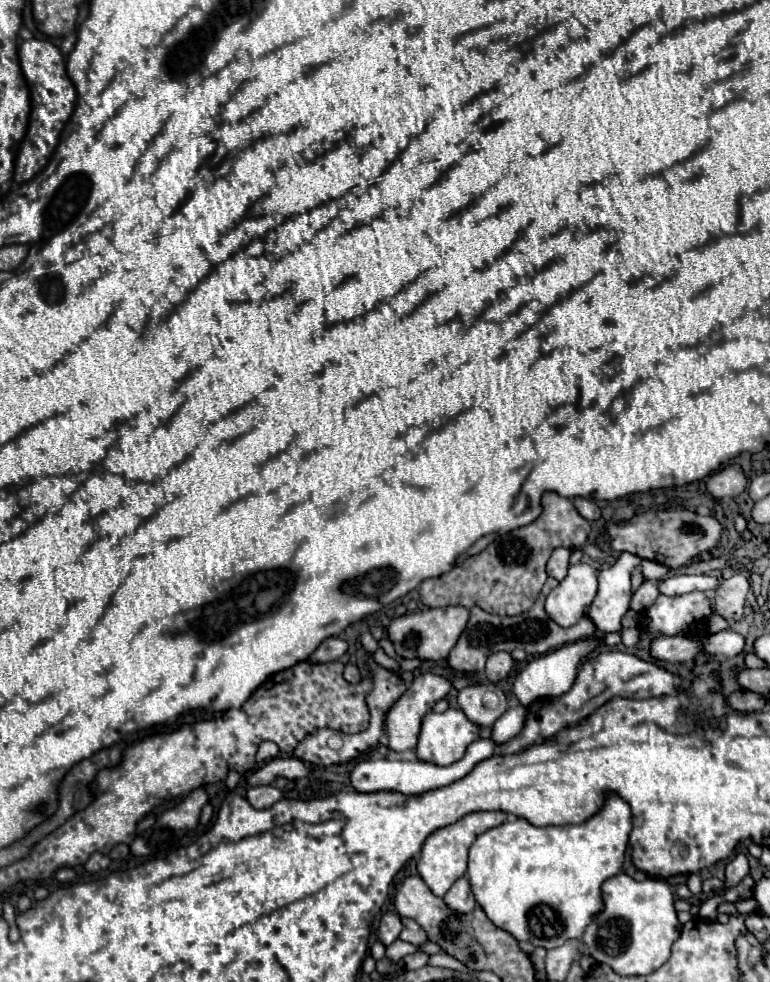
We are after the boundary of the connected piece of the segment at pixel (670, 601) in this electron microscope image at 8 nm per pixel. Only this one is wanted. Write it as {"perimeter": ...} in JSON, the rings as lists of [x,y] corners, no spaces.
{"perimeter":[[[690,592],[682,596],[658,596],[658,600],[646,610],[650,628],[660,630],[666,636],[686,634],[694,622],[708,618],[710,600],[704,592]]]}

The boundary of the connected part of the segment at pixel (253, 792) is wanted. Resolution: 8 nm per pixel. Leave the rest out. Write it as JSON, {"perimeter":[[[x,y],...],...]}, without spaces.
{"perimeter":[[[256,786],[256,788],[248,788],[246,800],[254,808],[270,808],[274,802],[278,802],[282,798],[282,794],[284,792],[274,786]]]}

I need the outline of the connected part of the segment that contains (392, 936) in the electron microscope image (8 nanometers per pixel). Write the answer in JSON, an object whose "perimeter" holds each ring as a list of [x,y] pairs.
{"perimeter":[[[386,912],[382,918],[380,918],[380,926],[378,926],[378,940],[382,944],[392,944],[402,932],[402,922],[400,922],[400,916],[396,912]]]}

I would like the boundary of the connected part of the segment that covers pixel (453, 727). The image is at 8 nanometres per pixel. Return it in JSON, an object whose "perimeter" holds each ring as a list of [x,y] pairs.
{"perimeter":[[[448,708],[442,714],[428,712],[422,720],[416,756],[422,762],[448,766],[464,756],[470,742],[478,738],[478,728],[464,712]]]}

